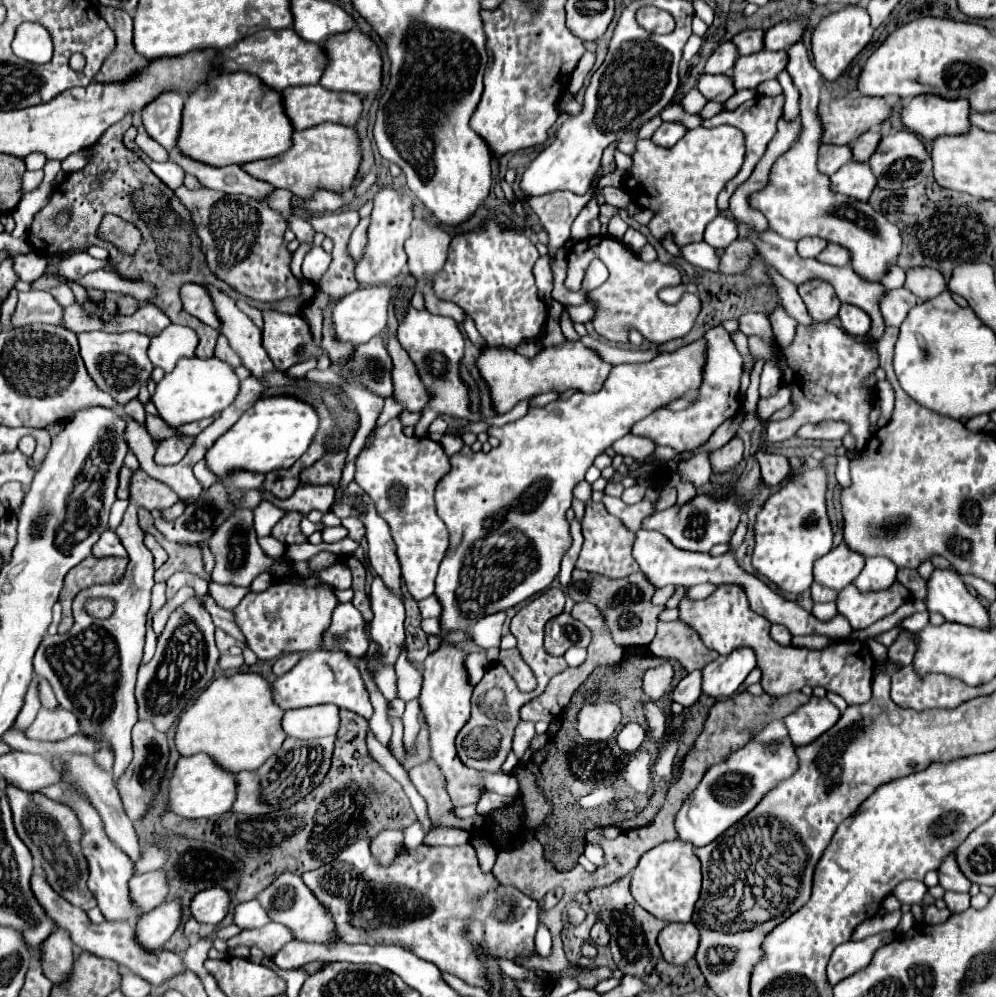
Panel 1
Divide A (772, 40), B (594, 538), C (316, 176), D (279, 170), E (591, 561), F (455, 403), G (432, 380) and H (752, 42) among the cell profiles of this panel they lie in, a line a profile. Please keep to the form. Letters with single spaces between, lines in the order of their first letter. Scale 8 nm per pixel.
A
B E
C D
F G
H

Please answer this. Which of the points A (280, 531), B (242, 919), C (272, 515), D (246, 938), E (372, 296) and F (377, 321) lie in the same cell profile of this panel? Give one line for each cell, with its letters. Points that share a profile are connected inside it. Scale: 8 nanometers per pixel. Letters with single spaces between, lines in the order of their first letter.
A
B
C
D
E F

